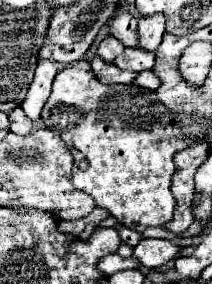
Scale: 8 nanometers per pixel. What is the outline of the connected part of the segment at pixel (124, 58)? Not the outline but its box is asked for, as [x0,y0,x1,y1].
[115,48,155,72]

